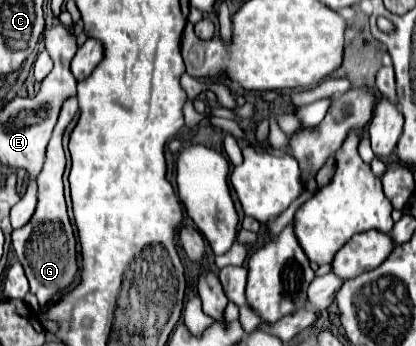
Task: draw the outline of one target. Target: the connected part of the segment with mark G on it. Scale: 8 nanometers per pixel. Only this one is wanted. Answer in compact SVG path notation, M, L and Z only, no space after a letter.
M74 96L66 98L60 108L58 124L56 124L52 140L48 144L46 162L44 162L44 168L38 178L36 212L30 218L30 222L20 228L20 252L16 252L16 254L18 254L20 264L24 266L26 278L30 282L30 292L38 298L40 308L46 308L56 298L56 294L66 292L78 274L76 236L74 236L74 228L72 228L72 222L66 212L64 184L62 184L62 174L64 174L64 166L66 166L66 158L64 158L64 150L62 150L62 132L68 126L68 122L74 118L76 110L78 110L76 98Z

